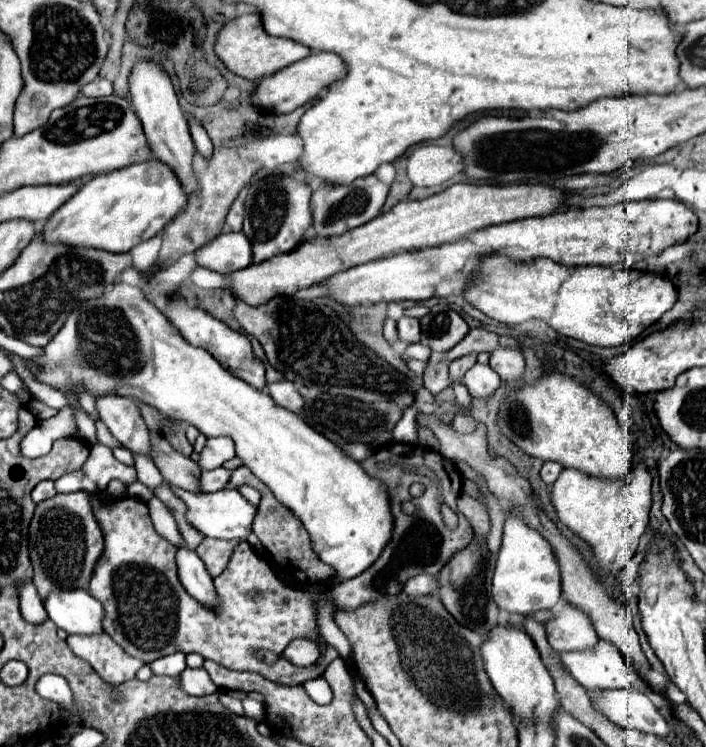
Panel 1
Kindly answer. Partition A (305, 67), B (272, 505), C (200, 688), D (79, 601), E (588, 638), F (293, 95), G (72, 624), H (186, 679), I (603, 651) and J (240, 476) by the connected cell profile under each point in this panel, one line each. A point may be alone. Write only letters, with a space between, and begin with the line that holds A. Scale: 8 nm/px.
A F
B J
C H
D G
E
I

